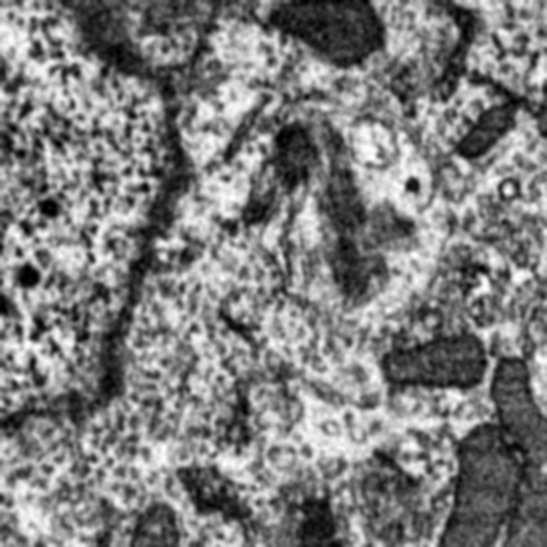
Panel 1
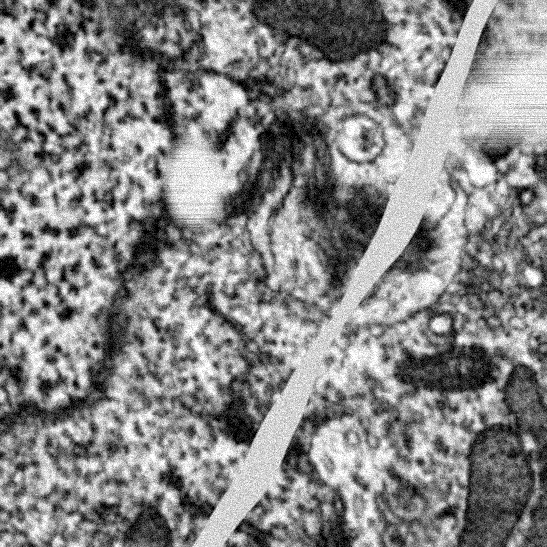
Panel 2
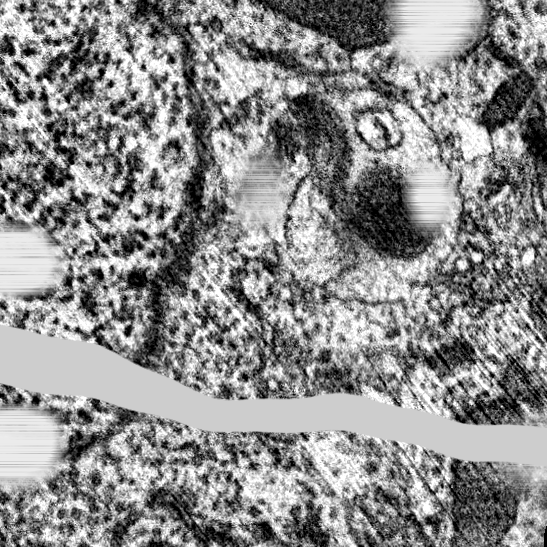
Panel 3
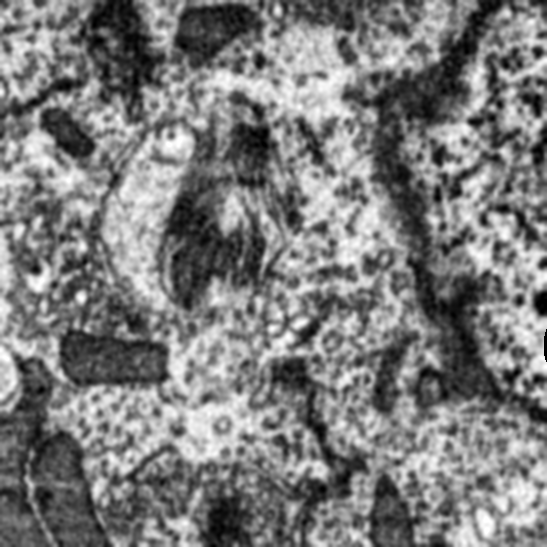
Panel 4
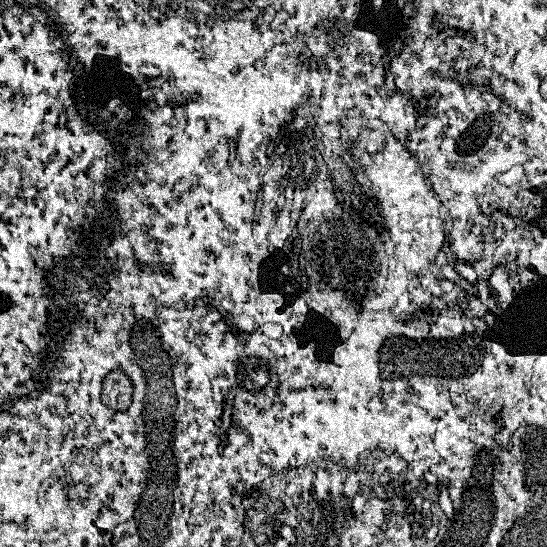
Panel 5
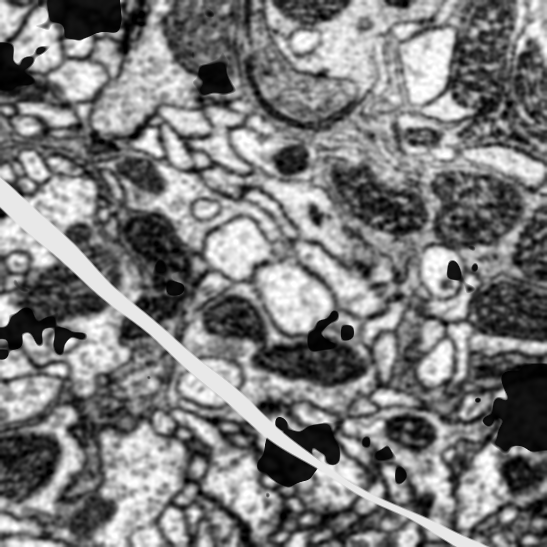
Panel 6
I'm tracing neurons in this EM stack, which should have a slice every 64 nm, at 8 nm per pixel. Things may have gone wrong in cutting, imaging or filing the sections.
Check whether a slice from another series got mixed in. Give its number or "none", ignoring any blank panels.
6

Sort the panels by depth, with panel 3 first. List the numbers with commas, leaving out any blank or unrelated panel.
3, 2, 1, 4, 5

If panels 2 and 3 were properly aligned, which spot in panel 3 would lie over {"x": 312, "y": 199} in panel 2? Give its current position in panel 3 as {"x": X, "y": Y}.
{"x": 331, "y": 186}

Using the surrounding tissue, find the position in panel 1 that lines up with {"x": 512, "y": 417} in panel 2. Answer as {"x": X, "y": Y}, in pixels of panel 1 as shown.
{"x": 501, "y": 412}

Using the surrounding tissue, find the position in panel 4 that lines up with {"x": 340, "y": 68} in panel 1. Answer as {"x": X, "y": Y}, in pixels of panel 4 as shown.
{"x": 206, "y": 68}

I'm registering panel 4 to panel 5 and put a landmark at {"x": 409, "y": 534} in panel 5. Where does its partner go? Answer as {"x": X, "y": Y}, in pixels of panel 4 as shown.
{"x": 137, "y": 534}

